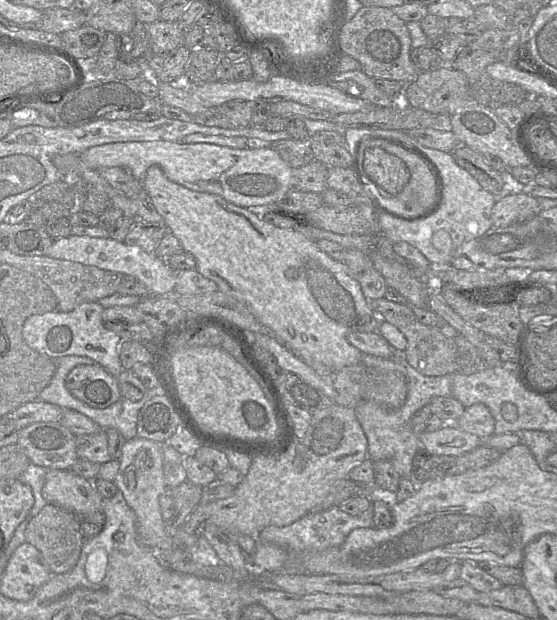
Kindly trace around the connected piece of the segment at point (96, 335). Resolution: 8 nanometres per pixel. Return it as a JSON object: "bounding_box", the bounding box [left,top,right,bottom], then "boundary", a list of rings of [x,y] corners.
{"bounding_box":[22,292,144,378],"boundary":[[[116,292],[97,302],[82,303],[70,312],[52,311],[32,315],[25,321],[22,335],[27,345],[40,354],[52,359],[68,355],[89,357],[117,378],[124,370],[119,358],[123,340],[118,334],[105,328],[102,313],[108,307],[137,305],[142,298],[144,297],[124,296]]]}

